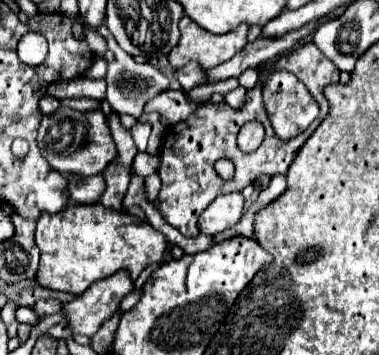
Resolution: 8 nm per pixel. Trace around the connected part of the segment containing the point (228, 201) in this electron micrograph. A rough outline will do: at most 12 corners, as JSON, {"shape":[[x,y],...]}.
{"shape":[[243,195],[217,197],[199,217],[199,233],[215,235],[239,223]]}

